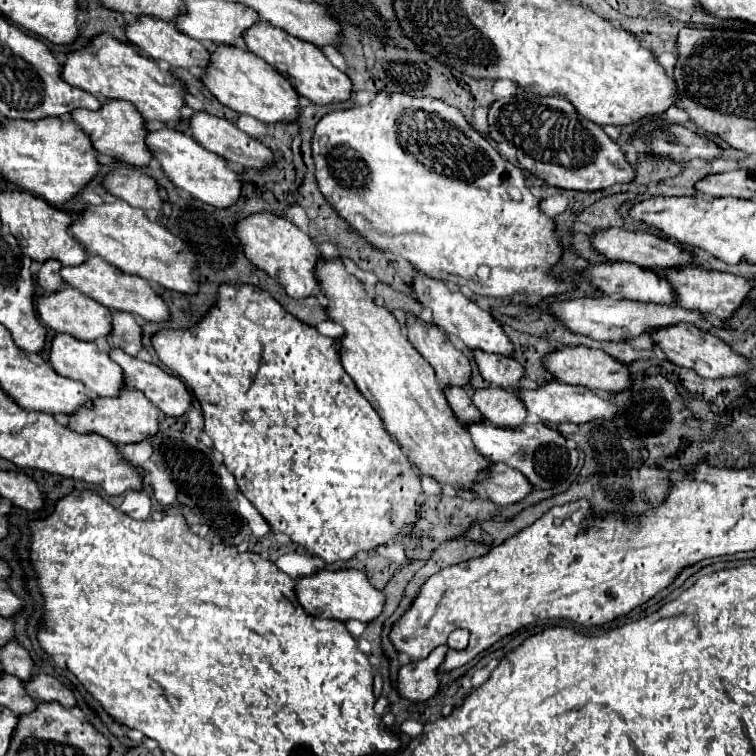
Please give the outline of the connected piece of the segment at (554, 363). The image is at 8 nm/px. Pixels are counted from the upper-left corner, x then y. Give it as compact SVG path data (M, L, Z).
M566 346L560 350L548 352L544 356L544 368L560 382L584 386L594 392L616 394L616 392L622 392L622 388L628 388L628 382L630 382L630 374L628 374L626 364L618 362L616 358L608 356L602 350L594 350L594 348L586 348L586 346Z

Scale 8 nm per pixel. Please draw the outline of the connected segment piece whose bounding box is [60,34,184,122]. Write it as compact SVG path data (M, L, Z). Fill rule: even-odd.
M98 34L84 48L68 52L66 60L62 62L60 76L68 84L88 94L94 96L102 94L104 98L132 102L134 108L148 120L160 120L160 122L180 120L180 106L184 104L182 82L178 82L168 70L162 70L158 62L140 56L134 46L120 42L110 34Z

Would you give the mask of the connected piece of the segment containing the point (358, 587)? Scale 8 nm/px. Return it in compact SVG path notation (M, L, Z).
M344 568L344 570L318 570L310 576L302 576L300 580L296 580L294 586L294 594L296 600L300 602L300 606L316 616L316 618L334 618L334 620L362 620L362 622L370 622L374 620L384 606L384 594L380 590L376 590L364 572L354 570L354 568Z

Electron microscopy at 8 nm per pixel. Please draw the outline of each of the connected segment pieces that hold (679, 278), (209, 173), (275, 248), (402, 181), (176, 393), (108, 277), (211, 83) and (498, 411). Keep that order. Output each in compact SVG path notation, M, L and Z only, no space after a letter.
M668 268L664 278L670 282L678 304L688 310L698 310L704 314L720 314L720 318L728 318L740 302L748 296L752 282L728 272L716 272L716 270L700 270L700 268Z
M170 128L146 130L146 144L148 144L152 156L160 162L164 174L178 188L186 190L190 196L194 196L210 206L216 206L216 208L226 208L238 200L238 196L240 196L238 174L226 164L226 160L222 156L208 152L188 134L182 134L178 130L170 130Z
M256 212L246 218L240 218L234 224L234 234L244 248L244 256L256 268L264 270L268 276L276 278L292 298L306 298L310 294L318 294L318 282L314 278L316 260L322 256L320 250L312 244L310 236L304 234L292 222L272 214L272 212Z
M378 92L374 96L374 100L366 106L354 106L354 108L346 108L346 110L334 110L328 112L314 130L314 138L312 138L312 154L314 154L314 164L316 164L316 182L320 192L324 194L324 198L328 200L328 204L334 206L334 210L346 220L350 222L370 244L374 244L376 248L384 248L384 250L392 250L396 256L408 260L414 268L418 268L420 272L454 284L454 286L468 286L474 294L482 294L482 296L492 296L492 298L512 298L516 292L524 292L524 304L538 304L544 296L550 294L562 294L566 290L572 288L572 282L560 282L556 278L546 276L550 266L556 264L560 260L560 242L554 234L554 220L548 218L546 214L540 212L538 208L538 198L526 188L524 184L524 174L518 166L514 166L512 162L504 160L498 150L494 150L490 146L488 140L484 140L464 118L464 114L442 102L436 98L416 98L416 96L408 96L408 94L386 94L386 92Z
M110 348L110 358L124 370L124 386L144 392L144 396L166 416L182 416L190 406L186 384L152 362Z
M88 256L84 264L72 266L72 268L62 268L60 274L66 284L78 288L82 294L90 296L92 300L104 304L110 310L132 312L132 314L138 314L140 318L152 320L152 322L160 322L160 320L168 318L168 306L164 304L164 300L154 292L154 288L144 278L126 274L120 268L102 260L100 256Z
M214 44L210 60L202 68L200 82L224 106L240 114L248 114L260 122L290 122L300 110L298 94L294 92L294 88L288 86L288 82L280 74L276 74L262 58L234 44Z
M478 388L472 394L472 402L492 426L516 428L526 418L520 398L504 388Z

